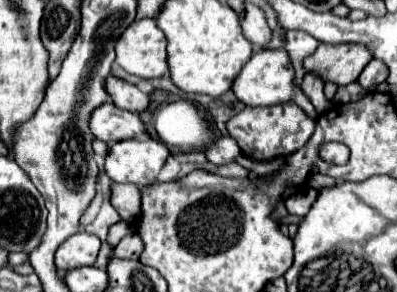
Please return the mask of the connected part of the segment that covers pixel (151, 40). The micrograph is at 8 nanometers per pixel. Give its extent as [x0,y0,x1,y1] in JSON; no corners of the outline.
[117,18,169,78]

